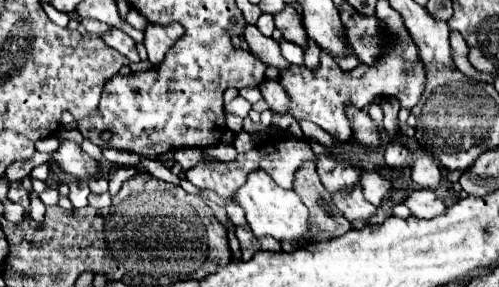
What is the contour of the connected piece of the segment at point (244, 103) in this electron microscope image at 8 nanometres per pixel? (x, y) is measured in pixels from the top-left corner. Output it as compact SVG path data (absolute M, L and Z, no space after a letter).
M236 96L236 98L226 106L226 110L228 110L230 114L236 114L236 116L240 116L240 118L246 118L248 112L250 112L250 102L248 102L246 98L242 98L242 96Z

